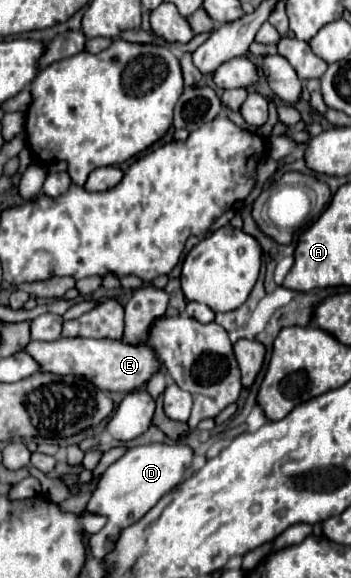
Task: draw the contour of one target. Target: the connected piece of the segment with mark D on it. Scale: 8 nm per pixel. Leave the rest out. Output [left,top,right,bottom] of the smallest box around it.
[87,443,193,559]

